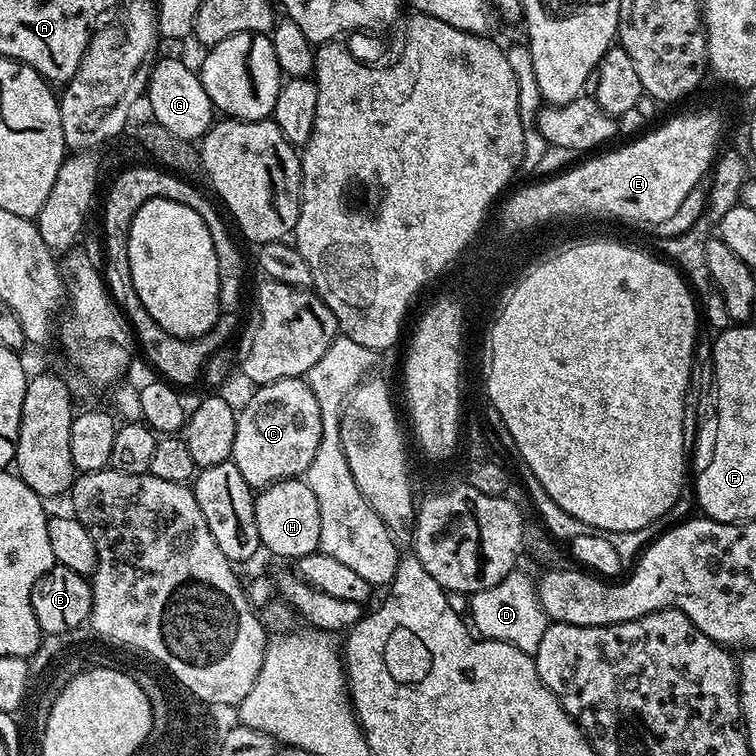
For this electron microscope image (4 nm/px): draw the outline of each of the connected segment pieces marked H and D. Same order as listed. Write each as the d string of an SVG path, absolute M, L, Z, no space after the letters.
M303 478L279 480L261 488L254 496L254 518L258 526L258 538L263 551L285 556L289 562L301 560L317 551L320 546L320 515L317 499Z
M513 570L509 576L502 578L502 582L498 582L498 586L490 586L481 592L471 593L470 600L472 600L471 627L483 639L506 642L510 646L518 646L518 650L523 652L536 653L538 642L542 642L542 634L550 621L540 605L533 577L523 576L520 570Z

